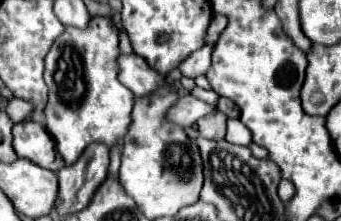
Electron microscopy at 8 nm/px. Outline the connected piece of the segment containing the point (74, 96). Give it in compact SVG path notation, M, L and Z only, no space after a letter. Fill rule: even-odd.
M92 18L86 30L66 28L46 56L44 80L50 90L44 108L46 130L52 134L66 166L72 166L92 144L102 142L110 150L124 142L132 124L134 94L118 80L118 34L108 18Z

